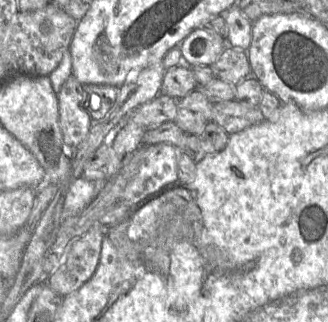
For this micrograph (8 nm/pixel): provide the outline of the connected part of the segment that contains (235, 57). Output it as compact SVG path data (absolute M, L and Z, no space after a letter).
M226 46L217 60L210 66L215 78L234 85L252 76L246 50L231 46Z

